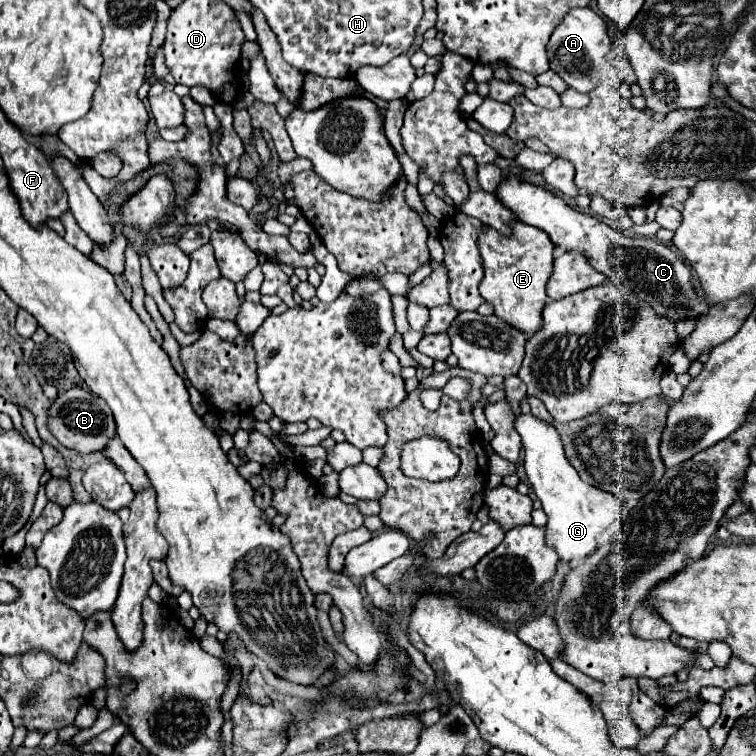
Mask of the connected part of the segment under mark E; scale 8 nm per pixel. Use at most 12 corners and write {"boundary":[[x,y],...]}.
{"boundary":[[517,221],[479,237],[479,291],[527,337],[543,329],[553,241]]}

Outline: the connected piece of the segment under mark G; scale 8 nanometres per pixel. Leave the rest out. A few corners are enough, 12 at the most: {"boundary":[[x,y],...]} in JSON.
{"boundary":[[515,417],[559,559],[585,559],[619,501],[591,487],[551,423]]}

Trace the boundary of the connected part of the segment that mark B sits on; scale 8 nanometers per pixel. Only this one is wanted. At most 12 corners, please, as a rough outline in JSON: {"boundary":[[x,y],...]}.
{"boundary":[[79,385],[49,407],[63,447],[101,451],[115,421],[101,397]]}

